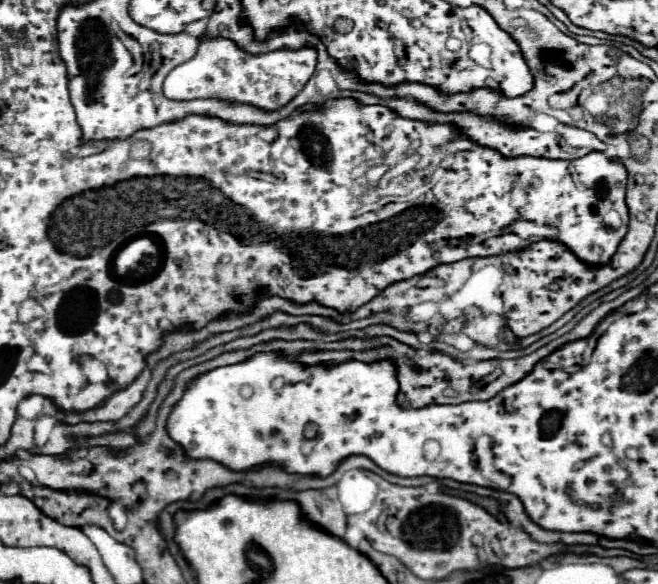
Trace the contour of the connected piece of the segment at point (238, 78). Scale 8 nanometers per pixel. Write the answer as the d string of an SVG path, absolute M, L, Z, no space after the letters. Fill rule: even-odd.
M206 37L200 41L198 53L188 63L182 63L168 73L164 81L164 95L176 101L218 97L234 103L250 103L264 111L274 111L284 107L306 85L316 69L316 57L318 53L312 45L252 55L240 51L232 39ZM230 61L236 65L230 65Z

